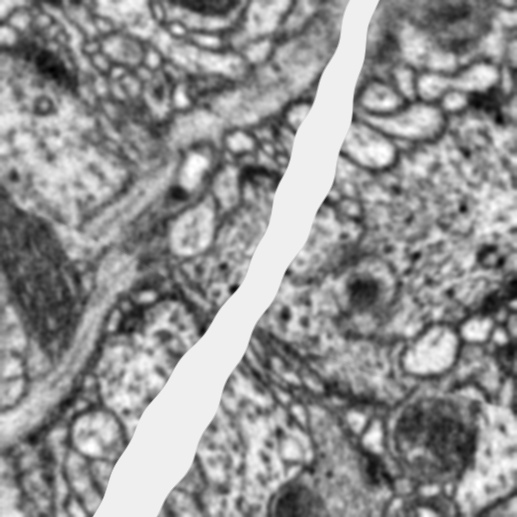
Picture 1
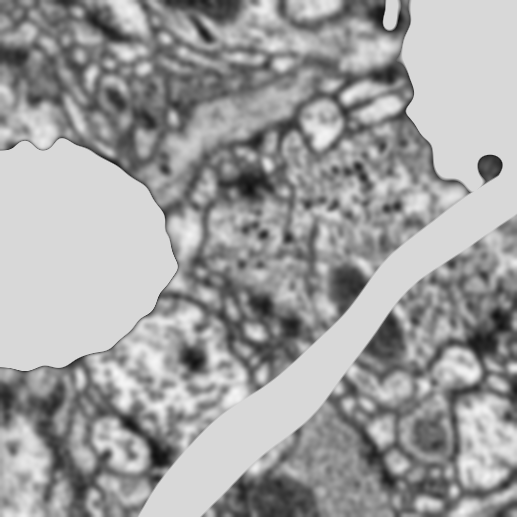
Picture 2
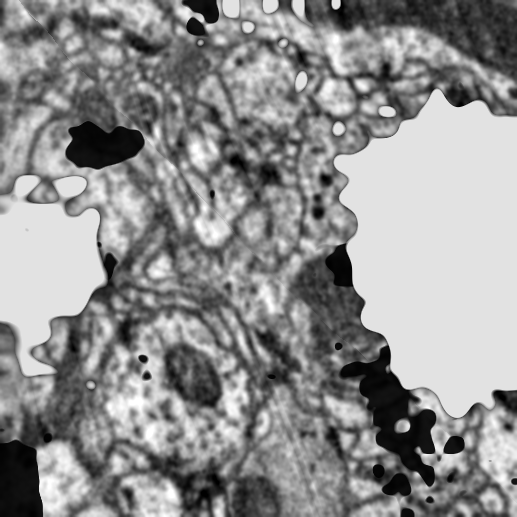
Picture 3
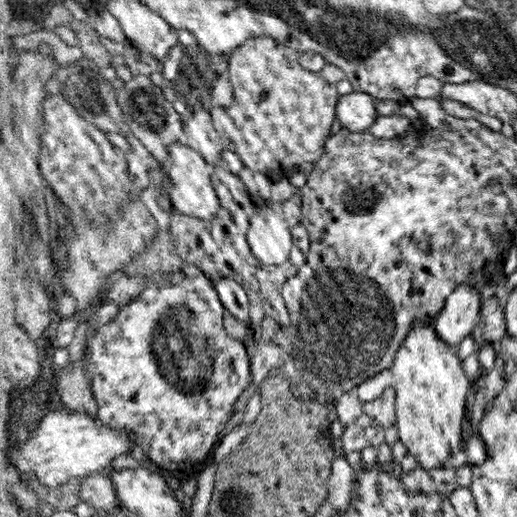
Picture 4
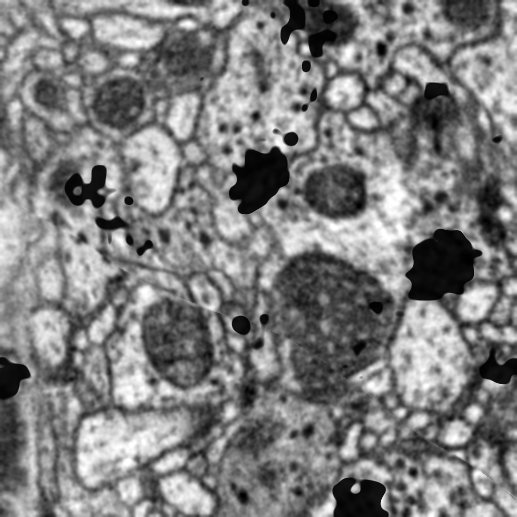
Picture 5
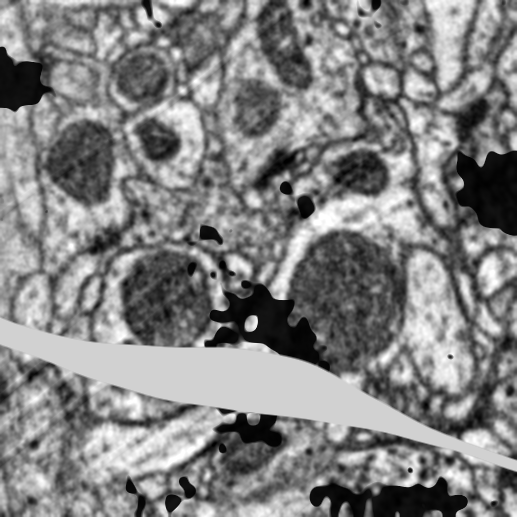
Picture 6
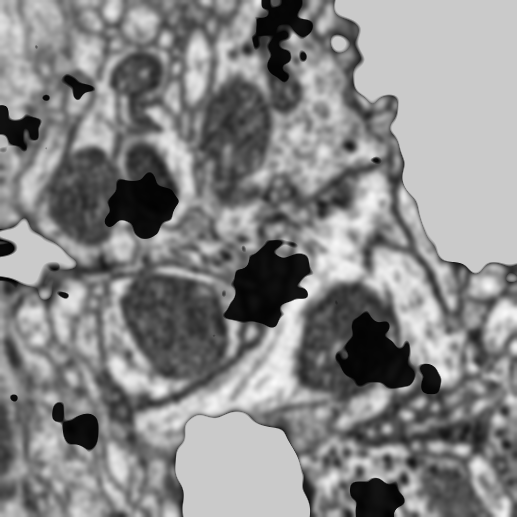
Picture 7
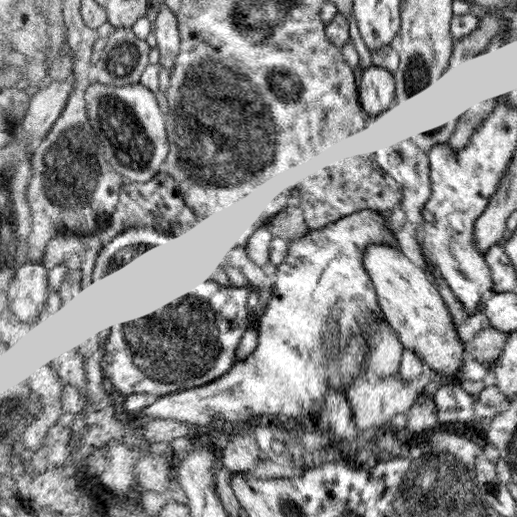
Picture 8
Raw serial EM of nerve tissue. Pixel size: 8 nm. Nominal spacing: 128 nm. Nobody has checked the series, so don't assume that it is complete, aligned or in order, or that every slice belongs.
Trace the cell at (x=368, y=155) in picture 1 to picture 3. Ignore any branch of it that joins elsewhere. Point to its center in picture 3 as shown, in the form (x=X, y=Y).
(x=337, y=98)

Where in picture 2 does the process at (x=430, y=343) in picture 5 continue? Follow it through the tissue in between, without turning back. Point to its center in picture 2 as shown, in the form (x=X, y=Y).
(x=490, y=440)

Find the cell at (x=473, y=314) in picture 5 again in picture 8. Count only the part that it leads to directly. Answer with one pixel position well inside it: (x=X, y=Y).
(x=504, y=310)

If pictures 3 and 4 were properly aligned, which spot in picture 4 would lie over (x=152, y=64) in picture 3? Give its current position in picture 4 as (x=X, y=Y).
(x=159, y=71)

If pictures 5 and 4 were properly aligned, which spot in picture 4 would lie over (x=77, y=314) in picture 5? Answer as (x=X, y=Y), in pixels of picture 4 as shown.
(x=60, y=315)

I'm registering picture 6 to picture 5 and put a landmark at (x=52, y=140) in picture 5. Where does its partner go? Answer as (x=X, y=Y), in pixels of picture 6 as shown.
(x=76, y=117)

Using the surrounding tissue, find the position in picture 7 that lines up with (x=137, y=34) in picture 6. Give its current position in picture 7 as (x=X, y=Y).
(x=131, y=37)

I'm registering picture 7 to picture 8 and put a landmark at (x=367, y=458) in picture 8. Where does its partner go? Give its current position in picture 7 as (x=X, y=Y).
(x=371, y=436)

